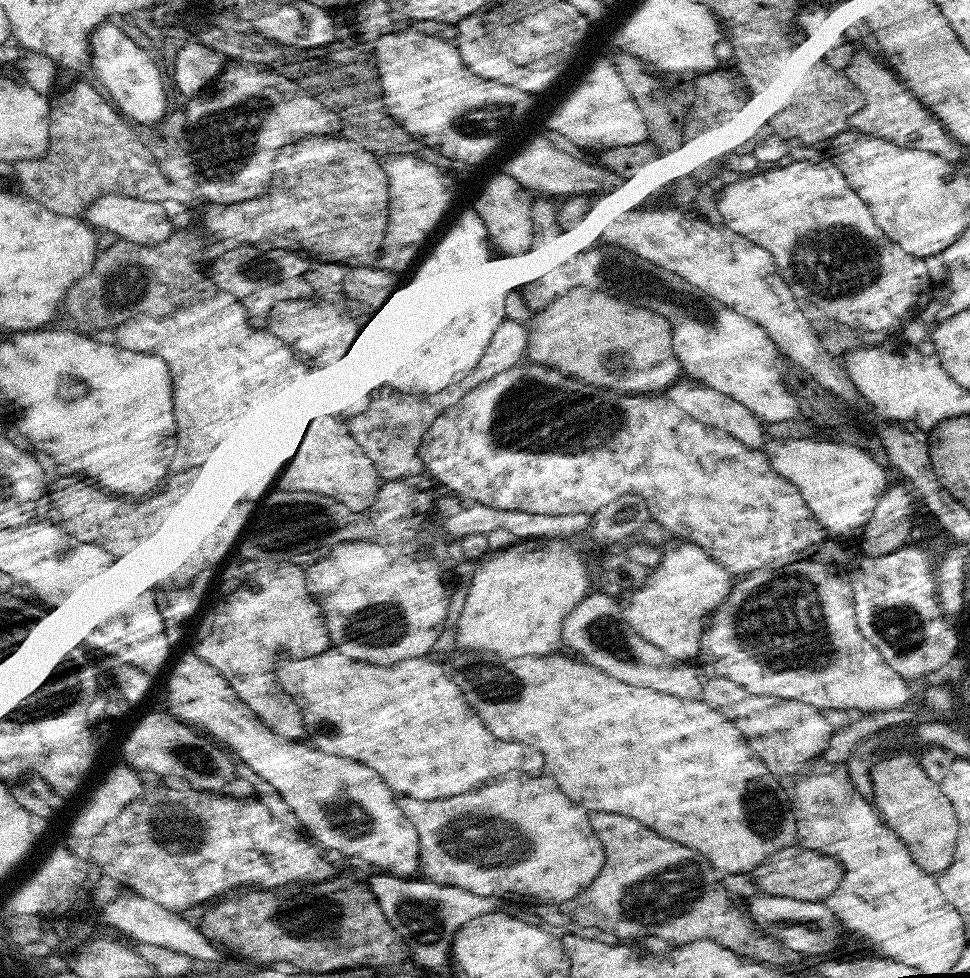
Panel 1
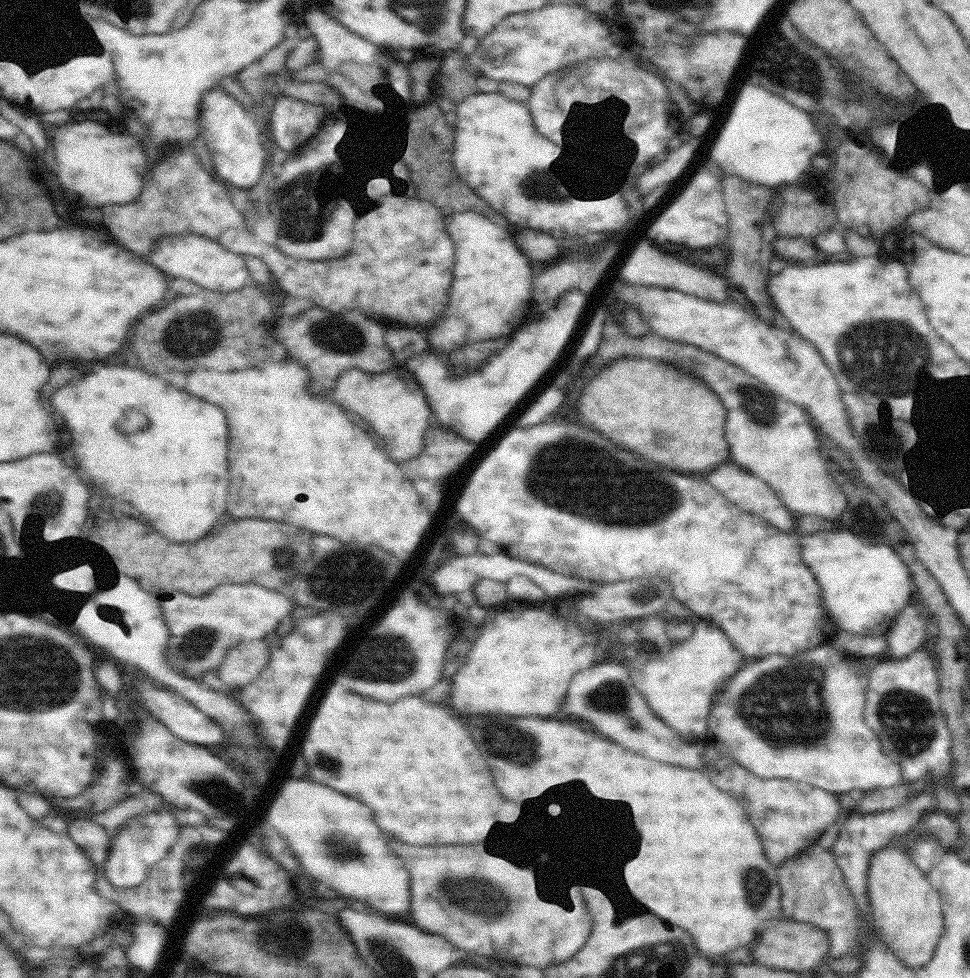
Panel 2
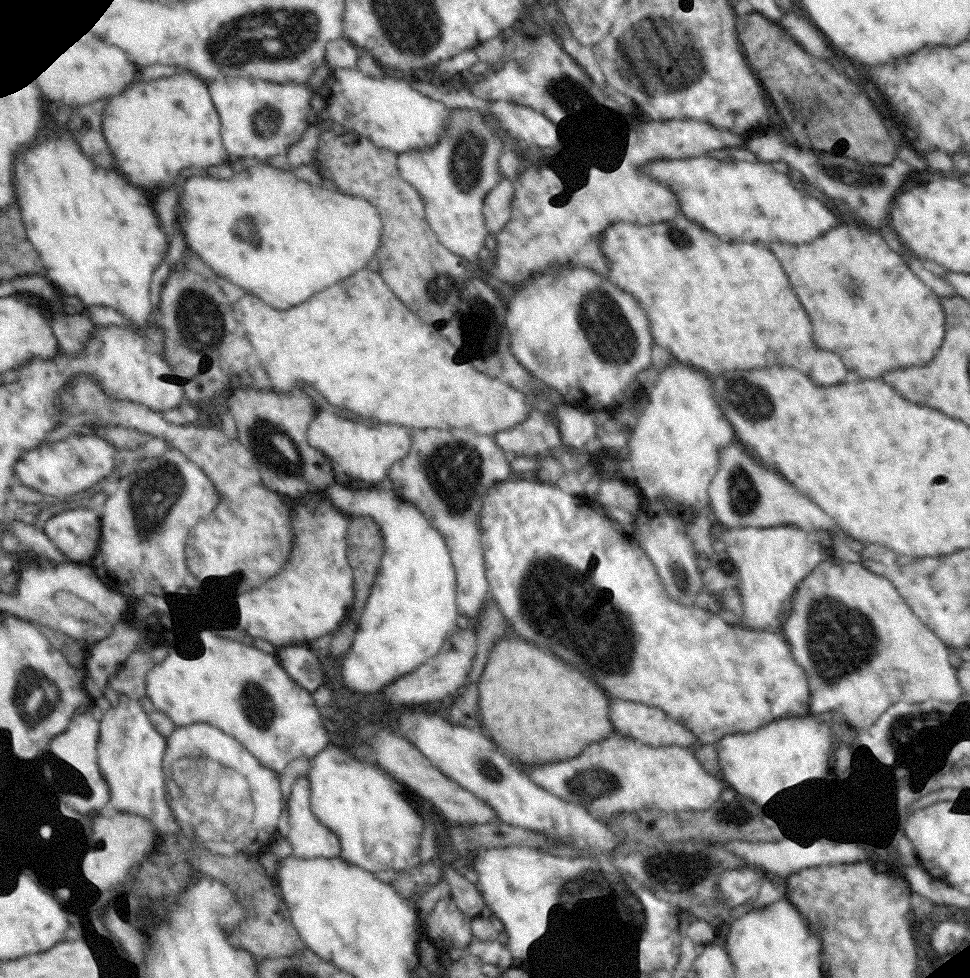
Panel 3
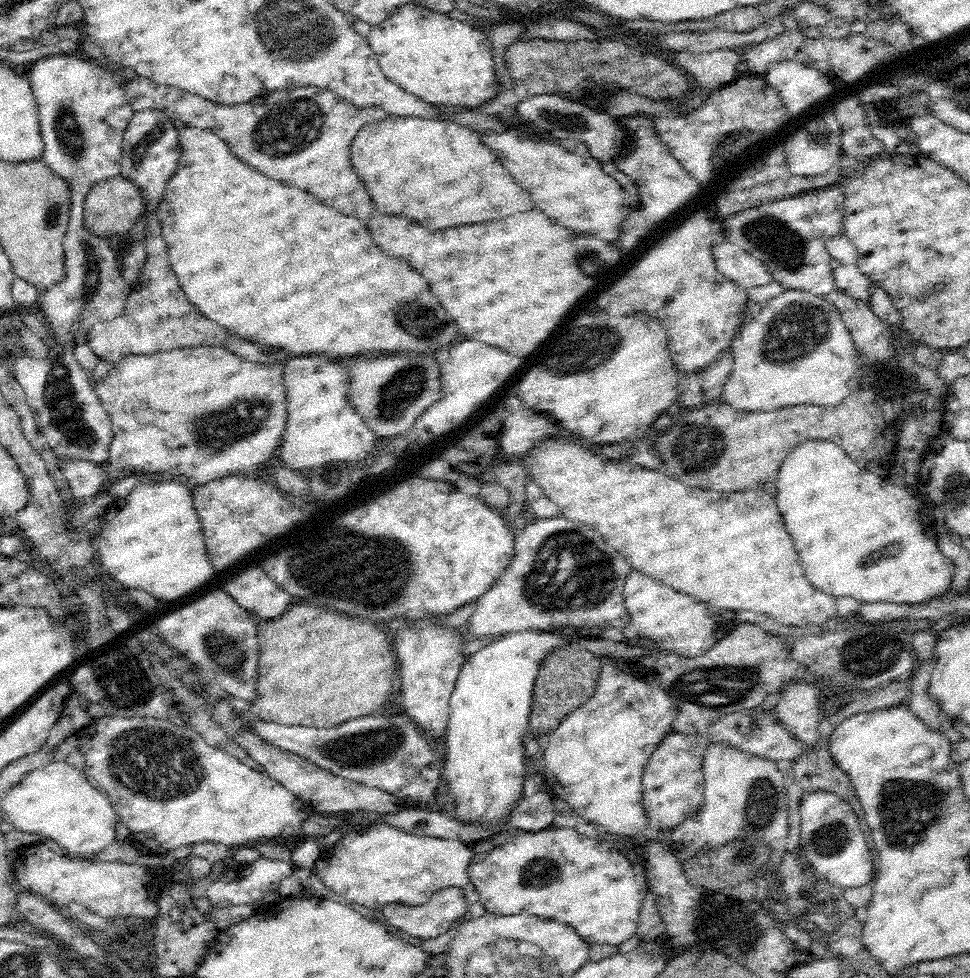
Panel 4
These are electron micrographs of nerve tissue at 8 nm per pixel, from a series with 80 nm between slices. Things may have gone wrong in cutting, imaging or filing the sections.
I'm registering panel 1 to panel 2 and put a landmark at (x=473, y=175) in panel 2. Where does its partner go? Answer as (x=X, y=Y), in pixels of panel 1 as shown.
(x=399, y=119)

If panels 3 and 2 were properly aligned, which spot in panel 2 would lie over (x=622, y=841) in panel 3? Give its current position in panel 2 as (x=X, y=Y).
(x=830, y=410)

